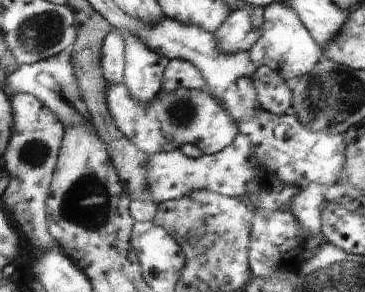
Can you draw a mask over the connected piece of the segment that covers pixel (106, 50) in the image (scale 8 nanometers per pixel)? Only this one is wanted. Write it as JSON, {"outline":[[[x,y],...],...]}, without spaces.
{"outline":[[[114,29],[104,40],[102,48],[103,73],[108,84],[124,82],[124,37]]]}

